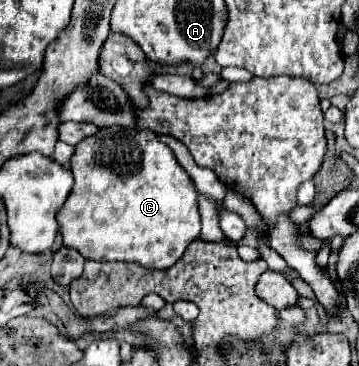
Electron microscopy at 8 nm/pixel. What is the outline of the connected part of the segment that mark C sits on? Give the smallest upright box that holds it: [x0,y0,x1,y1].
[59,127,201,269]

